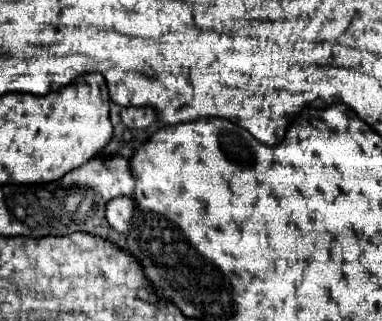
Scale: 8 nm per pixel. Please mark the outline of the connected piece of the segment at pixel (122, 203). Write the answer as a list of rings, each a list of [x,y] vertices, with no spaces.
[[[130,196],[114,198],[106,206],[106,220],[116,232],[126,232],[130,228],[132,214],[134,214],[134,200]]]

